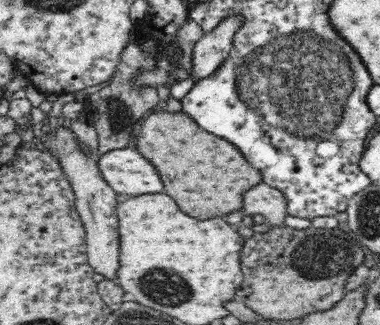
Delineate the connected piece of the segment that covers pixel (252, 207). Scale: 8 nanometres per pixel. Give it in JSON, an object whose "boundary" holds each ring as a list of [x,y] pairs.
{"boundary":[[[263,182],[250,186],[243,191],[241,204],[245,215],[259,214],[263,217],[263,222],[254,226],[259,233],[267,233],[272,229],[286,226],[286,198],[272,186]]]}

